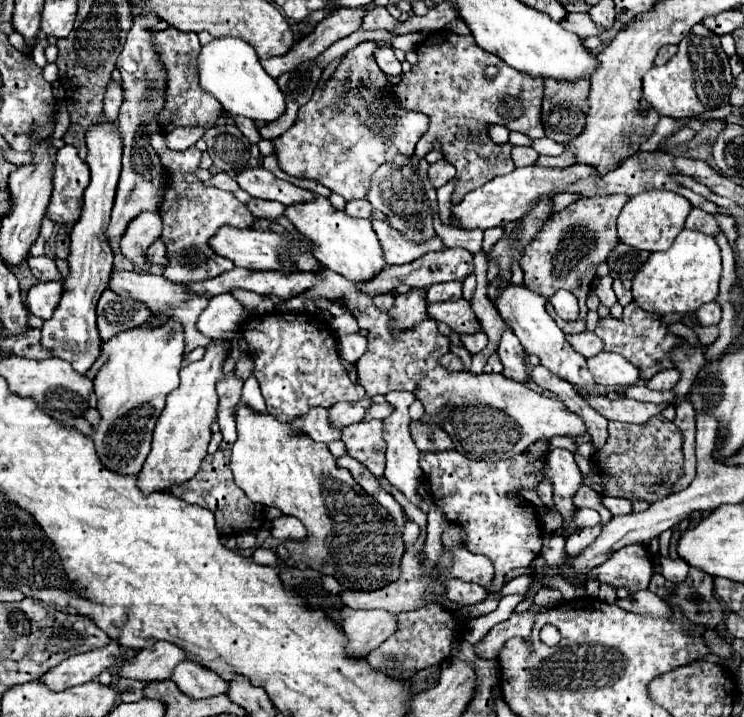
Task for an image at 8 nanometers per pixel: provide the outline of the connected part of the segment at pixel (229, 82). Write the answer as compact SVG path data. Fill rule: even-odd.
M216 38L206 44L198 56L200 84L210 92L226 112L246 116L250 120L274 122L286 110L286 98L280 92L276 80L266 74L252 46L236 38Z

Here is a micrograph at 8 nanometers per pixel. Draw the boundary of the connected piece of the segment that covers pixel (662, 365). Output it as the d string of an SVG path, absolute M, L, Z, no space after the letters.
M630 302L628 306L624 307L622 317L619 319L612 315L600 318L600 322L596 326L596 336L604 342L604 350L610 350L610 352L616 352L616 354L622 354L624 358L628 358L640 370L642 380L650 380L654 374L674 368L674 364L670 360L670 352L678 344L684 342L682 338L674 336L668 330L668 324L662 322L662 316L644 312L634 302Z

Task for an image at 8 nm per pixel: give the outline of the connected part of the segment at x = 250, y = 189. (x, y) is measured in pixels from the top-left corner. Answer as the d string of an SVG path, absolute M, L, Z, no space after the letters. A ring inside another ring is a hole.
M246 168L236 176L236 182L252 198L276 200L276 202L282 202L284 206L306 202L306 200L312 200L314 196L310 190L302 190L286 180L280 180L264 168Z

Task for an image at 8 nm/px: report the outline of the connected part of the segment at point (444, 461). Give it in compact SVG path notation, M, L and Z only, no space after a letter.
M538 440L524 454L498 462L470 460L456 450L420 454L420 468L424 472L424 480L430 486L434 504L452 524L464 528L462 544L472 554L482 554L490 558L494 566L494 580L488 586L488 592L500 590L508 572L512 572L514 568L530 566L532 560L540 554L542 522L538 520L534 506L526 500L514 502L514 498L510 498L508 494L516 494L520 498L522 490L538 486L548 448L548 440Z

